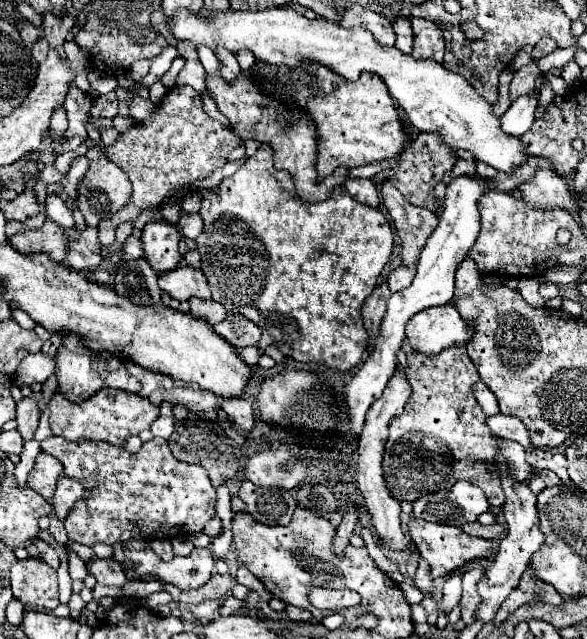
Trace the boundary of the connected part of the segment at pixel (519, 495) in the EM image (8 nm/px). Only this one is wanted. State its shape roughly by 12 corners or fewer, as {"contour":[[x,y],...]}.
{"contour":[[500,471],[506,533],[476,621],[492,623],[542,547],[536,495]]}

